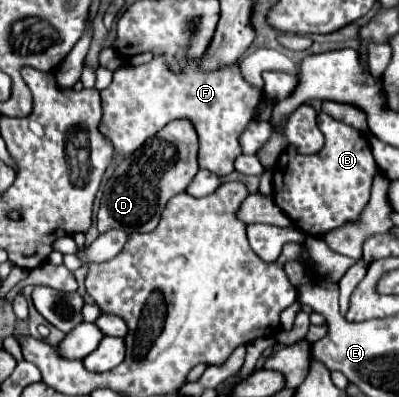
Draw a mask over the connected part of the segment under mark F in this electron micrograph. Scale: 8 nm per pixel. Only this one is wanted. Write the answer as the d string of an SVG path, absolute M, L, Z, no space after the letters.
M153 56L147 64L123 66L113 72L111 86L101 90L101 132L111 138L119 154L129 156L171 120L183 118L193 124L199 136L199 168L219 176L227 176L235 170L233 162L241 154L239 136L253 120L265 94L243 80L239 62L217 70L203 70L201 60L203 56L187 60L179 74L167 66L165 56Z

